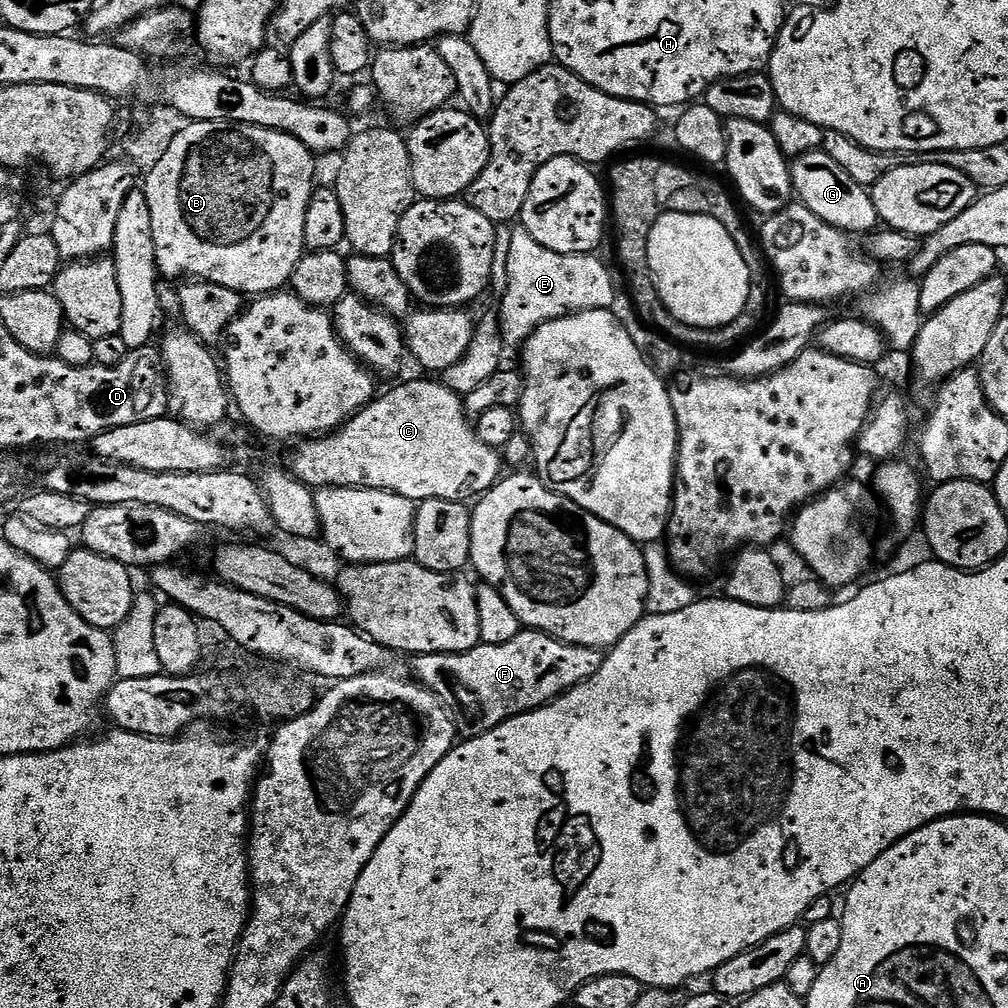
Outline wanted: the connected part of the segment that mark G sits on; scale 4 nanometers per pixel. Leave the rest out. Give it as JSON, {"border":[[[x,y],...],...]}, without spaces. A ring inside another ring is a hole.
{"border":[[[823,150],[802,153],[791,161],[790,167],[792,187],[799,203],[814,214],[818,214],[822,222],[841,228],[843,232],[849,234],[871,233],[881,223],[878,210],[872,201],[871,191],[854,182],[854,178],[850,178],[850,174],[846,174],[846,170],[842,170],[842,166],[832,161]]]}

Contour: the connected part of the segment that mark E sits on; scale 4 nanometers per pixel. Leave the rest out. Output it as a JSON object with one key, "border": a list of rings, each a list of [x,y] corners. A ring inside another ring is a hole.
{"border":[[[523,226],[512,229],[508,262],[508,285],[498,304],[500,332],[509,349],[519,349],[532,331],[551,320],[573,316],[575,312],[611,309],[616,300],[616,284],[599,255],[558,254],[534,242]]]}

